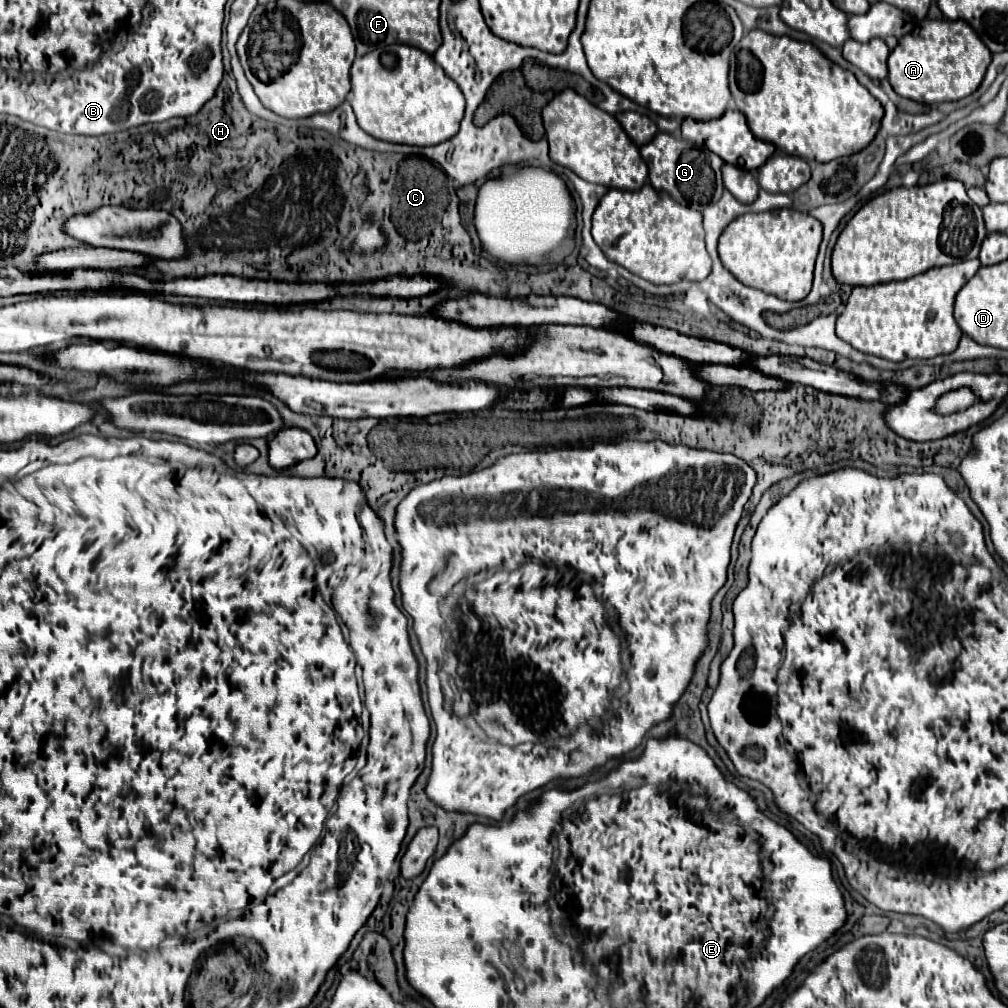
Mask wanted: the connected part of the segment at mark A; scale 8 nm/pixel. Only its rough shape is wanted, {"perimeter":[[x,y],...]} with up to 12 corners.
{"perimeter":[[923,19],[889,55],[919,103],[977,91],[991,51],[965,21]]}

